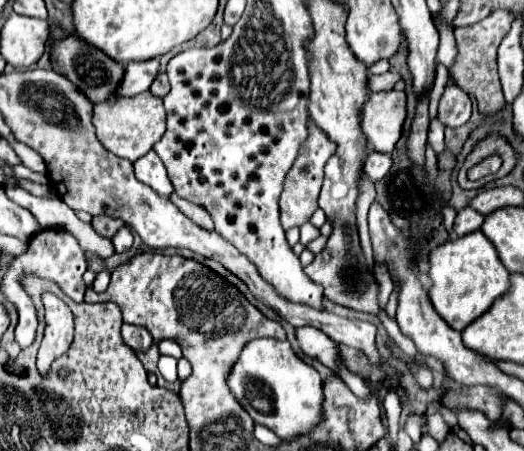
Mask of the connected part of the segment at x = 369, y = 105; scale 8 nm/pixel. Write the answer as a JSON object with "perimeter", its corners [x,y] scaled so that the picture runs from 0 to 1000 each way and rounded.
{"perimeter":[[[742,200],[704,208],[704,222],[689,239],[689,293],[700,310],[700,328],[719,333],[727,341],[746,341],[765,302],[769,266],[773,266],[773,204]]]}

